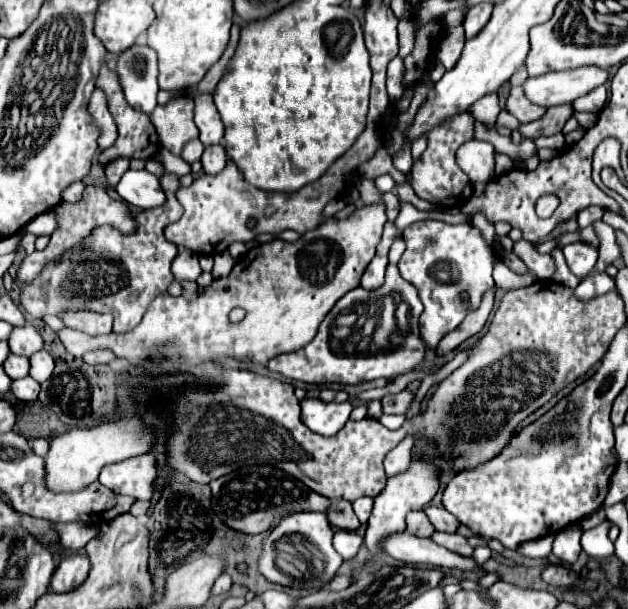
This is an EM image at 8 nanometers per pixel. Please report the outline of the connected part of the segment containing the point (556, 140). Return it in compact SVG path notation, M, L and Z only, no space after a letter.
M556 133L556 135L552 135L552 137L538 137L538 139L536 139L536 147L538 147L538 149L540 149L540 147L548 147L548 149L560 151L564 145L566 145L566 141L564 141L564 135L562 135L562 133Z

